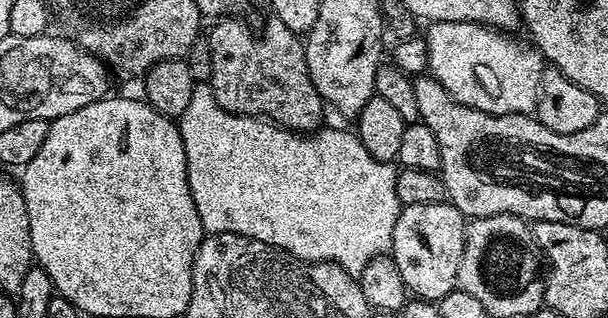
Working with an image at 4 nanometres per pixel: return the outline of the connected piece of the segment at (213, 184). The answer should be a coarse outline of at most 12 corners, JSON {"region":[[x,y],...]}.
{"region":[[179,125],[206,235],[360,276],[390,253],[393,162],[352,129]]}

